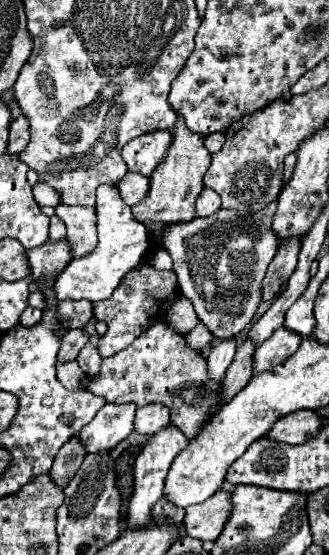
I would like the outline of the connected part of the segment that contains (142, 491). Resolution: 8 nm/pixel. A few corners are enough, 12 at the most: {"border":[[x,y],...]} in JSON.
{"border":[[175,425],[155,433],[135,461],[127,525],[149,527],[173,459],[187,445]]}

